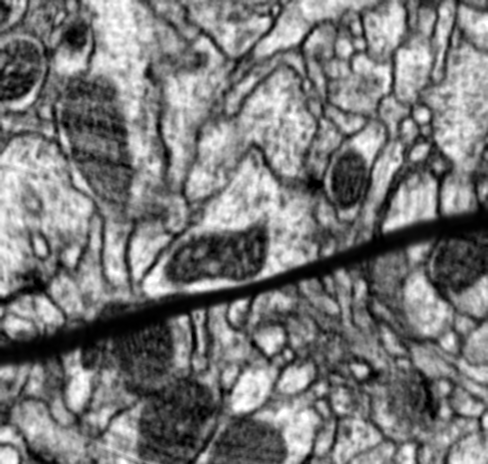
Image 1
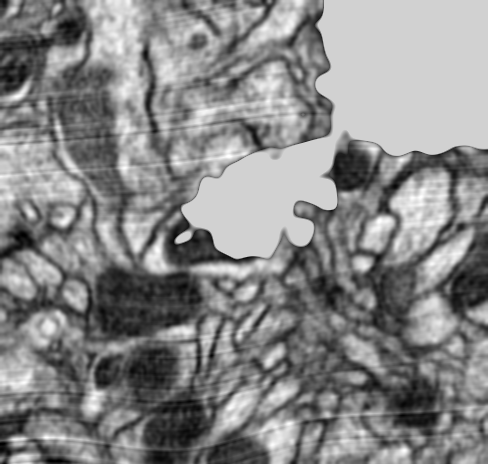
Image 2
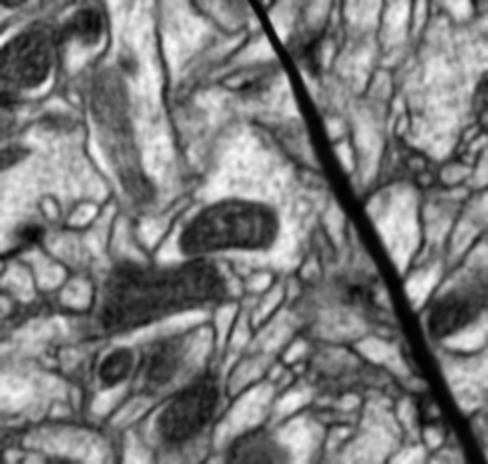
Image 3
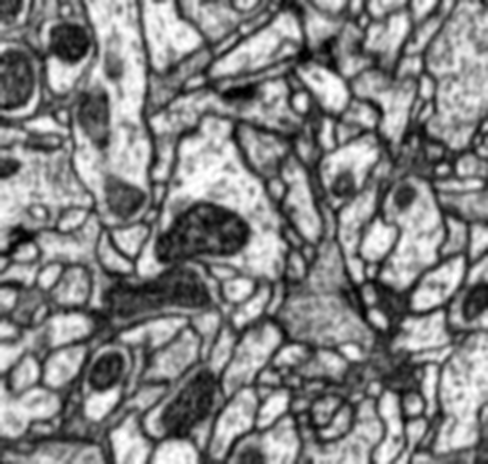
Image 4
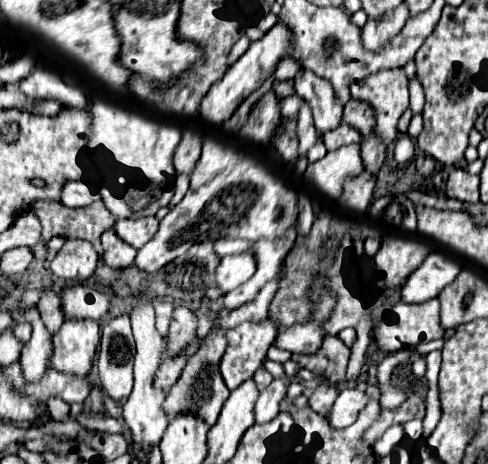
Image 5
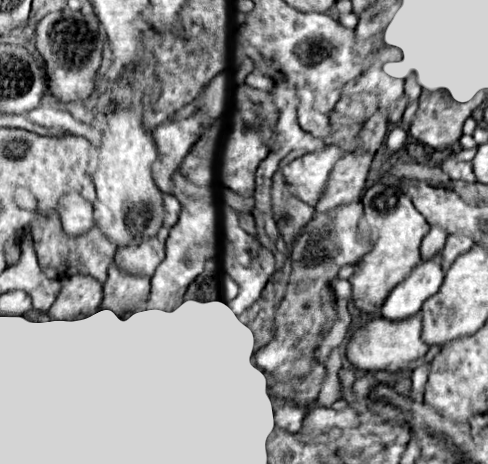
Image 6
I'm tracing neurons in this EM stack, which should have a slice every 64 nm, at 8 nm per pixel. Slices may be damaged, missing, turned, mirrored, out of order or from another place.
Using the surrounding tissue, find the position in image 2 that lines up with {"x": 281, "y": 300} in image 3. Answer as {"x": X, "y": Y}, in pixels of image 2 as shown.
{"x": 266, "y": 309}

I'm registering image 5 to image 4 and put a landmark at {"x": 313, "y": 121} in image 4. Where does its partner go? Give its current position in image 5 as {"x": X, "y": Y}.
{"x": 304, "y": 129}

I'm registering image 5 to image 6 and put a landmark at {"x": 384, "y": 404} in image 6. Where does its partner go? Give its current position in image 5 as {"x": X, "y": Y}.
{"x": 403, "y": 384}

